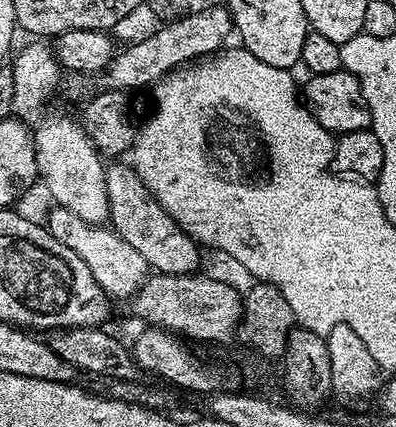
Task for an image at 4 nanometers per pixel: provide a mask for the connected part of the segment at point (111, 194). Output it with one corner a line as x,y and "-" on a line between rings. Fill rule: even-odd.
113,161
106,166
107,201
113,231
143,256
143,261
158,275
188,275
196,272
199,244
165,212
163,205
143,185
128,162

